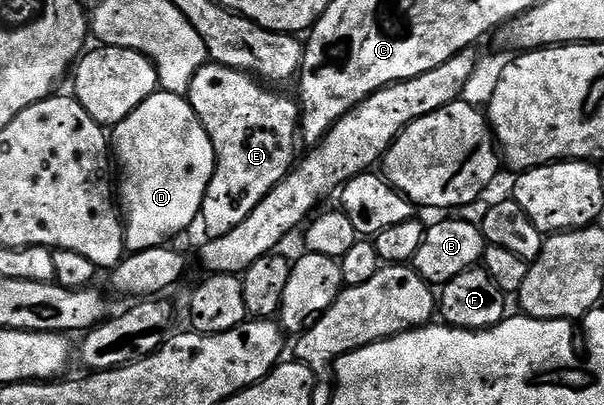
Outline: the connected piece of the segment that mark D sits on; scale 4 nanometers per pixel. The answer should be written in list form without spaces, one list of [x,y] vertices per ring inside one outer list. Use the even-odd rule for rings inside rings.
[[[159,92],[153,94],[148,100],[144,100],[144,104],[140,104],[128,117],[119,122],[112,130],[112,154],[116,159],[116,166],[122,169],[122,198],[120,194],[120,206],[124,211],[124,229],[126,232],[126,248],[127,251],[147,250],[148,248],[156,248],[157,246],[165,246],[177,234],[182,234],[190,225],[199,221],[202,213],[202,201],[206,195],[208,184],[214,175],[214,149],[212,148],[212,140],[208,136],[208,132],[204,132],[204,124],[200,124],[200,120],[196,116],[196,112],[190,106],[189,101],[181,94],[168,94]]]

